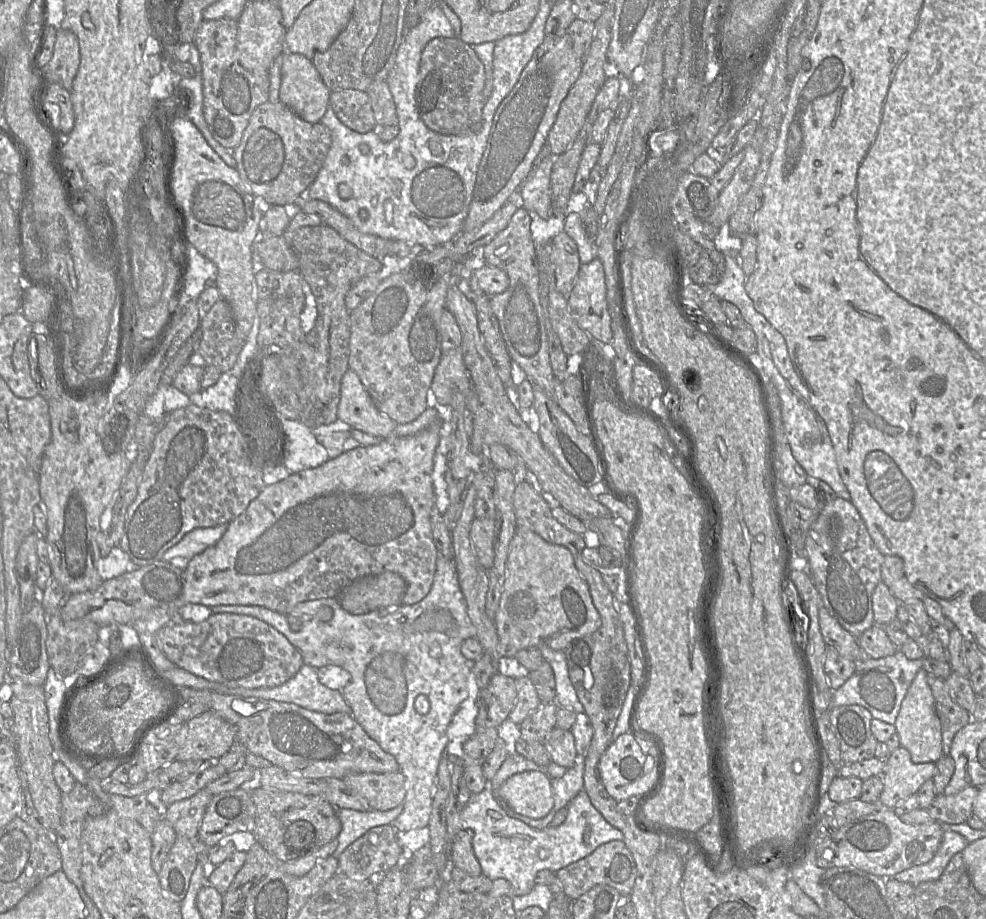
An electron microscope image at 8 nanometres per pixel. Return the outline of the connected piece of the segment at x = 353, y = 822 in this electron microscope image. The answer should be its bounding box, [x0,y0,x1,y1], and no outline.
[332,802,403,860]

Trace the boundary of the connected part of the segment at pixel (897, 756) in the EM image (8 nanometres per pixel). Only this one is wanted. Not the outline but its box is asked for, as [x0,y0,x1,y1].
[881,746,935,809]

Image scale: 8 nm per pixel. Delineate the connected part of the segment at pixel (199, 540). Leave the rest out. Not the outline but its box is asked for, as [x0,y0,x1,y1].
[162,523,228,562]

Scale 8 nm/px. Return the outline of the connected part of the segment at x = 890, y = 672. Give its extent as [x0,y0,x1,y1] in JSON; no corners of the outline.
[832,649,923,724]

